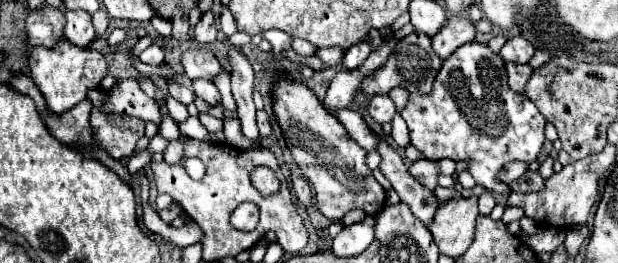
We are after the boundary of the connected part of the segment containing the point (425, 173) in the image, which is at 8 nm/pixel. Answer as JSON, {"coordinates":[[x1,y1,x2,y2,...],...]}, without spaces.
{"coordinates":[[418,159,416,163,412,163,410,167,410,175,424,187,428,189,434,189,438,183,436,183,436,177,438,177,438,167,434,161,428,161,428,159]]}

